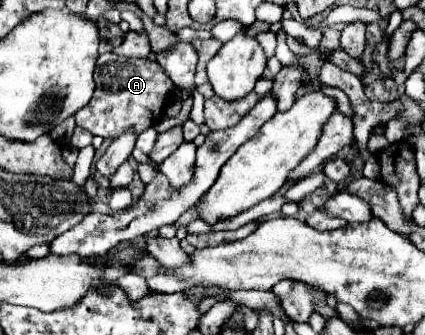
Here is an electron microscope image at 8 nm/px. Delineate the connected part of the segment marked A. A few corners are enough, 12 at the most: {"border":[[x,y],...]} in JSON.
{"border":[[97,58],[77,126],[105,140],[163,118],[175,88],[153,58]]}

